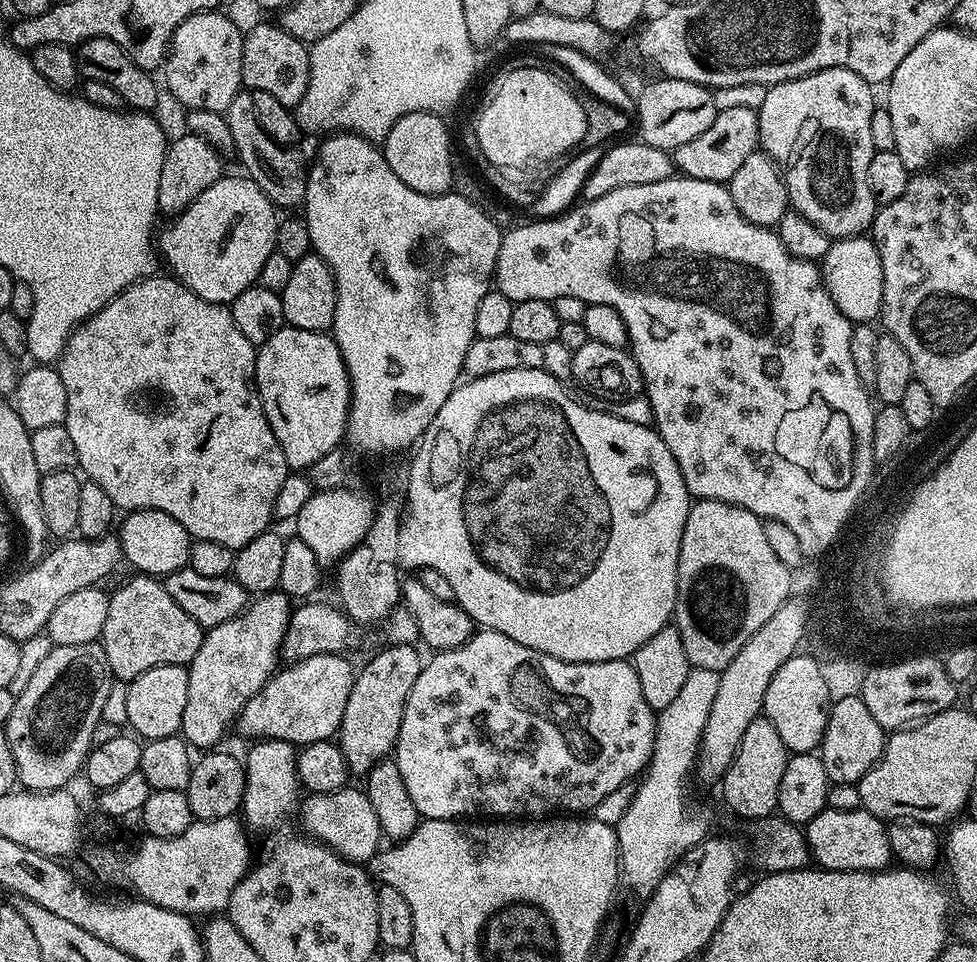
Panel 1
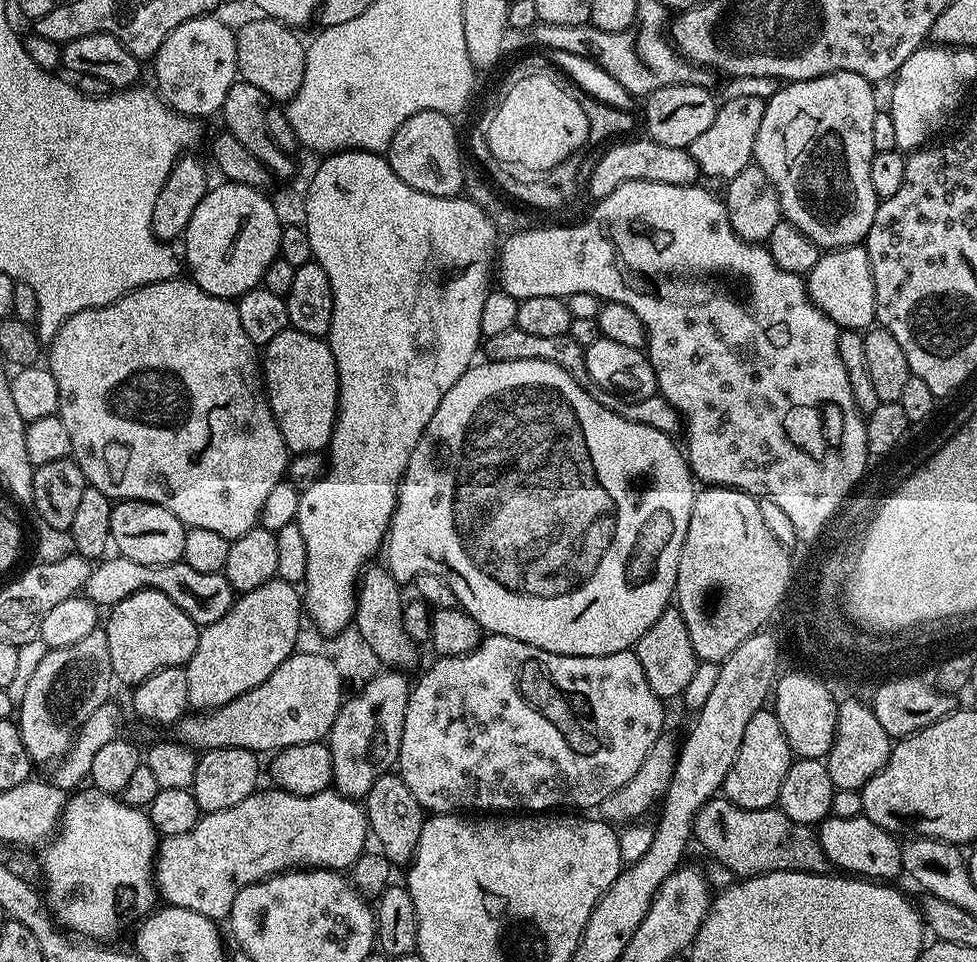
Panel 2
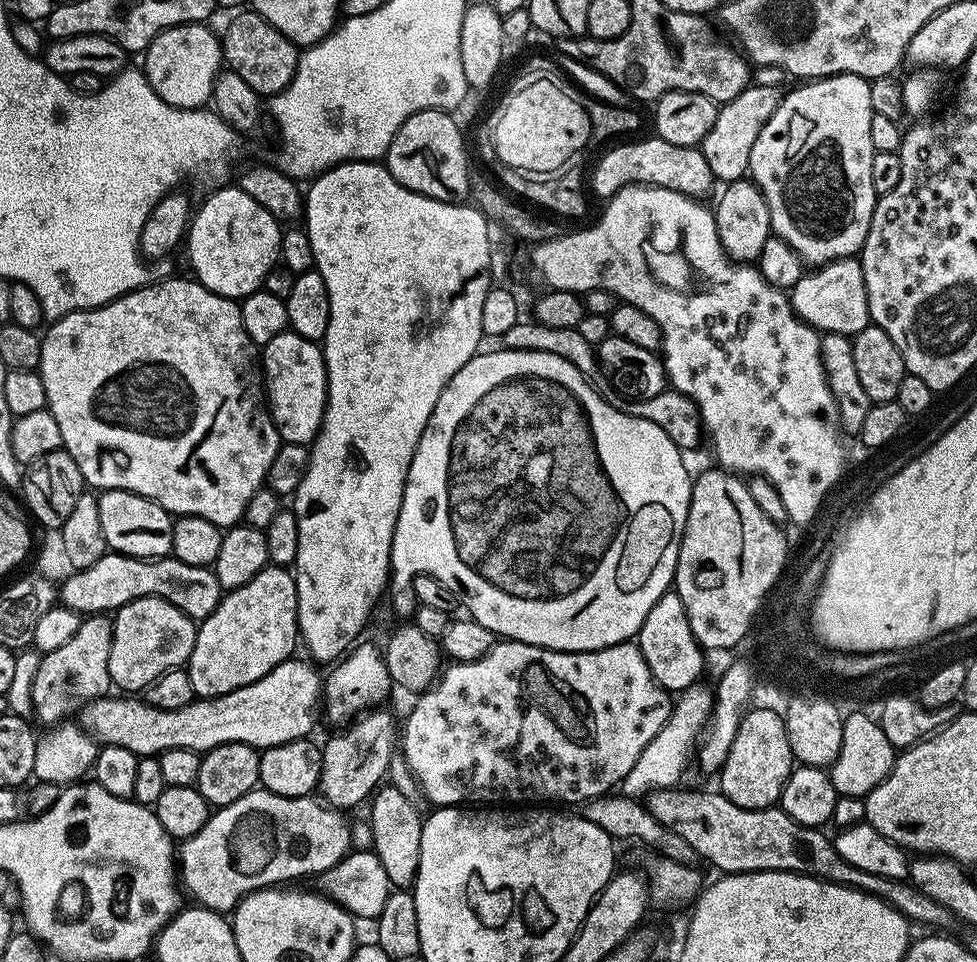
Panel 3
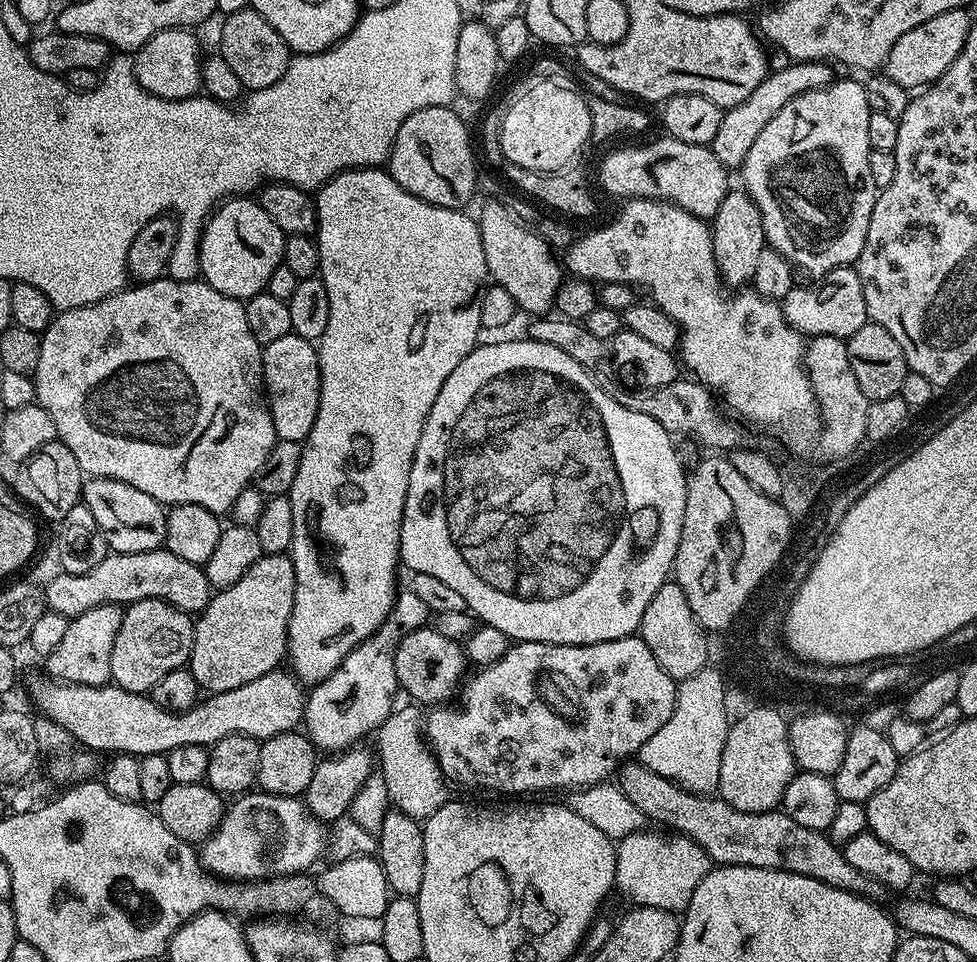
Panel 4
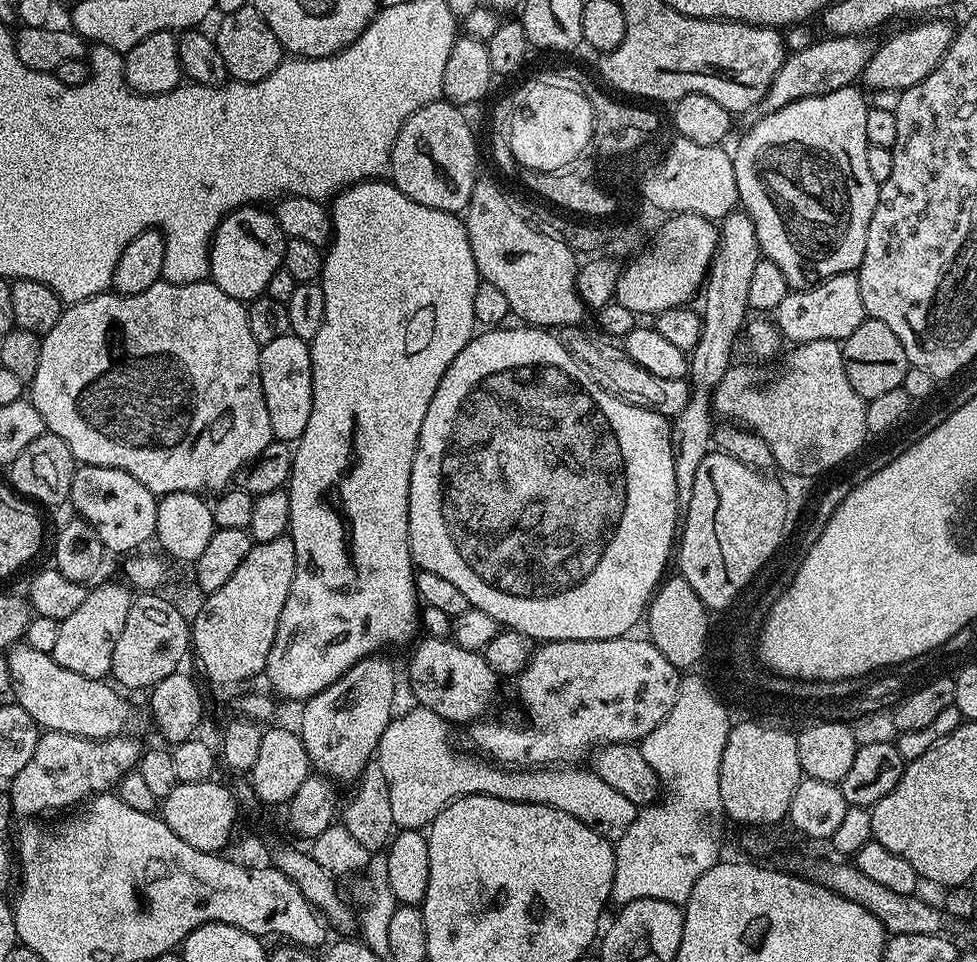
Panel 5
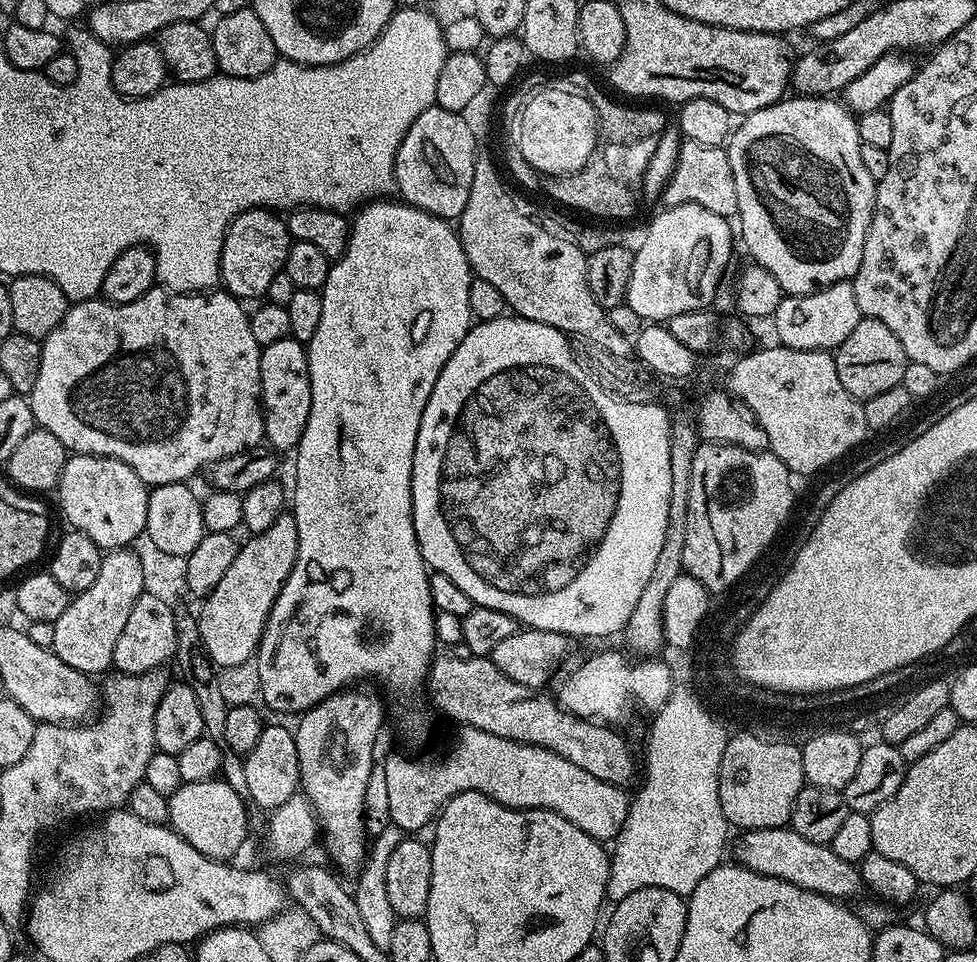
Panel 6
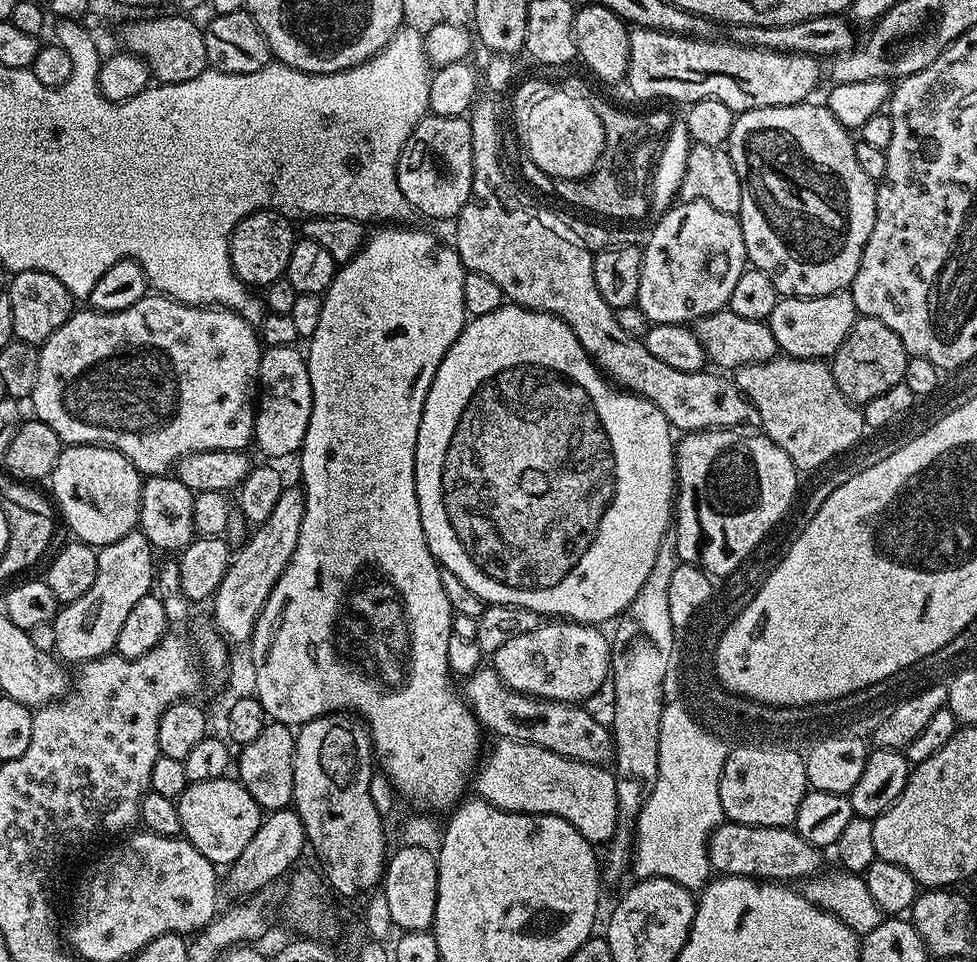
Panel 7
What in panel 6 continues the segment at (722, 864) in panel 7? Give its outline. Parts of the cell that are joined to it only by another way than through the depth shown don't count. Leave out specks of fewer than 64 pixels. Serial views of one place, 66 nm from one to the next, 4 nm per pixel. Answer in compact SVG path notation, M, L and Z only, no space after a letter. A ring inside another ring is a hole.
M791 826L783 828L749 828L741 831L737 836L740 837L736 840L734 860L741 868L749 868L763 876L785 880L802 890L810 890L823 896L830 896L837 902L848 902L851 896L856 896L859 892L863 893L865 891L864 879L860 876L857 865L838 858L838 854L834 854L832 847L827 844L810 842L806 838L802 838L802 834L795 832Z

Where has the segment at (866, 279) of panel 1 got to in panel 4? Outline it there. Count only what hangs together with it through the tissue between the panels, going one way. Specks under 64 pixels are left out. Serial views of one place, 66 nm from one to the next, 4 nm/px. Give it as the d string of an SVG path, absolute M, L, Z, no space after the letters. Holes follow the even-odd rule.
M855 267L835 268L834 271L828 272L819 282L804 282L801 286L794 286L790 290L790 294L786 294L786 298L782 301L784 317L790 327L799 332L805 338L814 336L833 336L842 341L847 341L858 330L862 330L864 324L869 323L866 314L866 298L862 298L862 282L860 275L857 274Z

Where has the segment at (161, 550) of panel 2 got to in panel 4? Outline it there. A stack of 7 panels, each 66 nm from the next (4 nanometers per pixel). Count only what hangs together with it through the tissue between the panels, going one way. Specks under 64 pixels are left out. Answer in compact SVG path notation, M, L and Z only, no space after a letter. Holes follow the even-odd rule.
M94 476L85 479L82 503L94 514L98 526L102 526L102 534L112 552L149 552L165 547L168 513L165 505L150 498L150 494L142 494L142 490L134 490L134 486L114 478Z

